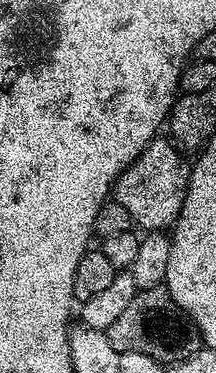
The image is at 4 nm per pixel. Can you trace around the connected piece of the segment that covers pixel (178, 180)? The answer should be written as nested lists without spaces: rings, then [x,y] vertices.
[[[163,137],[153,138],[146,149],[116,177],[114,200],[130,212],[133,223],[141,226],[144,232],[160,232],[175,226],[188,191],[189,163],[184,163],[185,155],[167,137]]]

